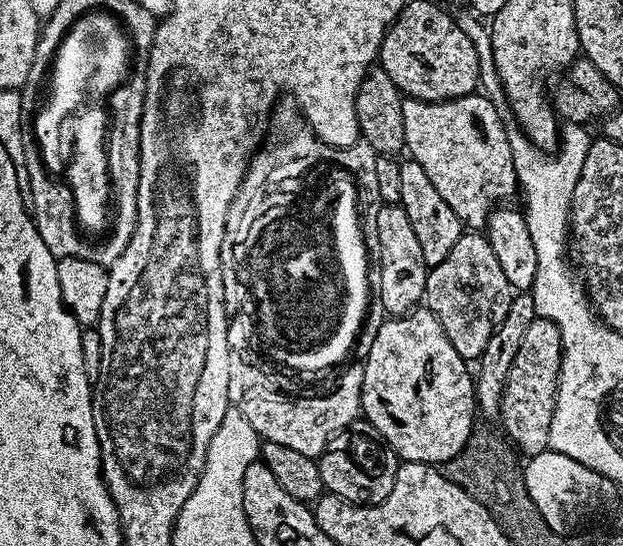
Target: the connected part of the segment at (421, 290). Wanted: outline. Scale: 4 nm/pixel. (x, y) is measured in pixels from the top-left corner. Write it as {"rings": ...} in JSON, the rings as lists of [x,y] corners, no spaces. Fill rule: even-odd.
{"rings":[[[382,204],[379,216],[375,216],[375,243],[381,253],[379,292],[383,292],[383,308],[386,315],[400,316],[418,309],[425,297],[425,285],[430,267],[425,265],[419,240],[411,228],[407,212],[399,204]]]}

